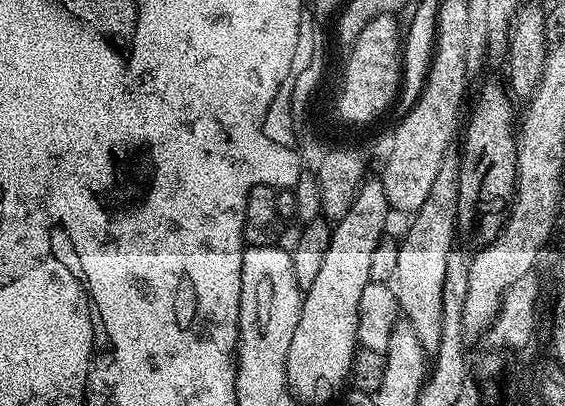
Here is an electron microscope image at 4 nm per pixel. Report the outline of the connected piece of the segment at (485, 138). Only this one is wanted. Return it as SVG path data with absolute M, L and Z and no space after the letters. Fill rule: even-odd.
M489 82L481 92L477 103L473 106L473 115L469 118L469 127L465 130L463 150L473 154L475 160L489 166L489 174L483 184L481 200L483 214L457 214L459 234L473 245L473 248L489 246L504 228L506 215L513 200L513 190L517 187L517 132L515 129L514 99L504 85ZM502 86L502 87L501 87Z

